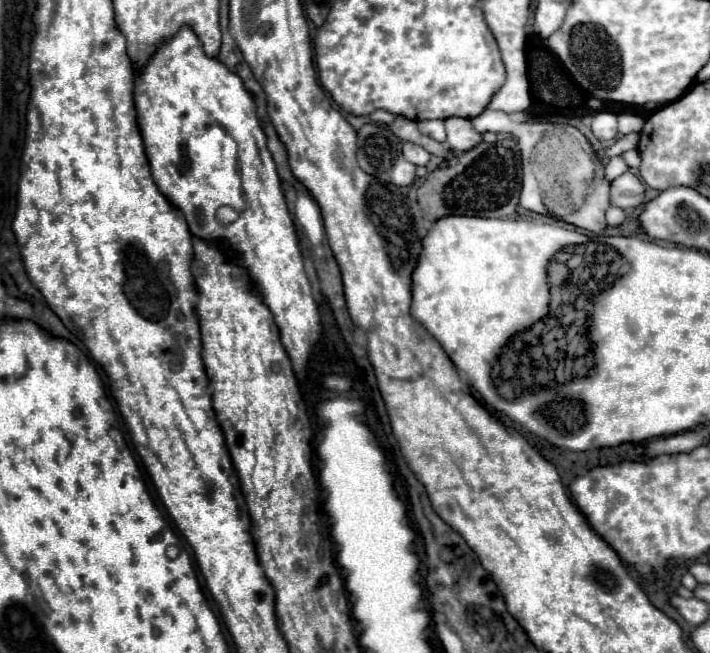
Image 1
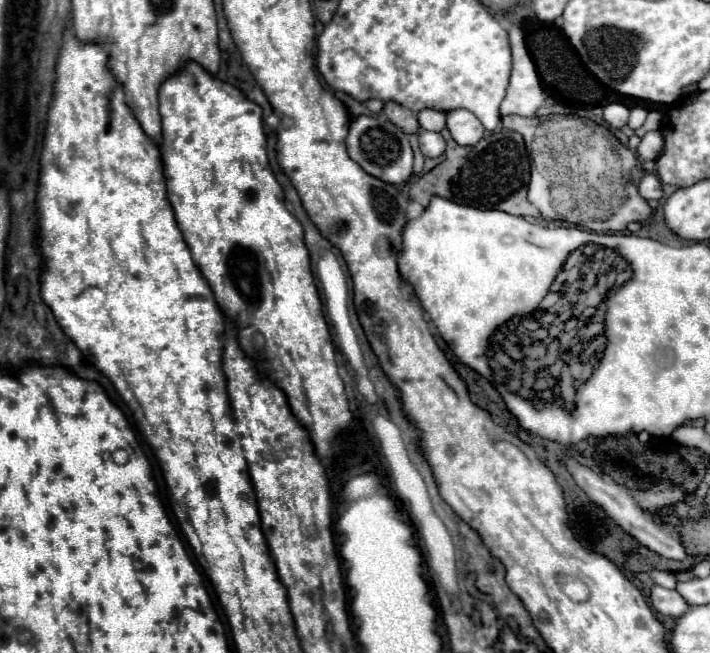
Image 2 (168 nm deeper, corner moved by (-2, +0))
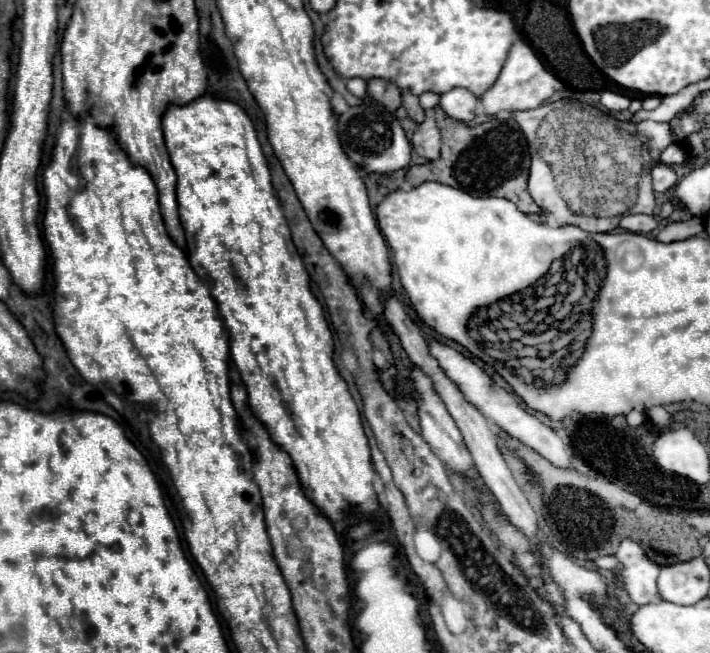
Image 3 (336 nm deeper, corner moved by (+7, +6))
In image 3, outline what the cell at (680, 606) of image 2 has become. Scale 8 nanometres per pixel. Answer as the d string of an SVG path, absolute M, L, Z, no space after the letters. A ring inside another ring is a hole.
M626 538L620 542L614 556L622 564L622 582L630 600L638 606L654 602L658 598L656 580L660 566L644 554L644 546Z

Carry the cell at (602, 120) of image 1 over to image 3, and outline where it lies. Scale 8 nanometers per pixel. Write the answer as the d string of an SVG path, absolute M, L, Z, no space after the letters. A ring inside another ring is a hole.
M606 90L600 98L600 104L608 110L608 112L620 112L620 110L626 110L630 106L630 98L624 96L624 94L616 94L616 92L610 92Z

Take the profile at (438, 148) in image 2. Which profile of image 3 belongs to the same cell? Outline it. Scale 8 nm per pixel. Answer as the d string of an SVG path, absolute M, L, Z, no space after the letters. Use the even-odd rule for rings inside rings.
M434 108L426 110L426 120L414 132L412 146L426 160L438 160L440 158L440 132L438 132L436 122L434 122Z

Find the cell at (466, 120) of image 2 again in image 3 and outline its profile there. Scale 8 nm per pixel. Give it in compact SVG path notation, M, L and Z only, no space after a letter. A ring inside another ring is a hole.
M452 88L450 92L440 96L440 106L454 120L474 120L474 112L478 108L478 96L466 88Z

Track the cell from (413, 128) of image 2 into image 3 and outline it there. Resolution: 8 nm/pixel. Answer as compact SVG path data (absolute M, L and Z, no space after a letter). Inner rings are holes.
M370 78L368 80L368 96L378 100L386 110L394 112L402 104L400 88L384 78Z

